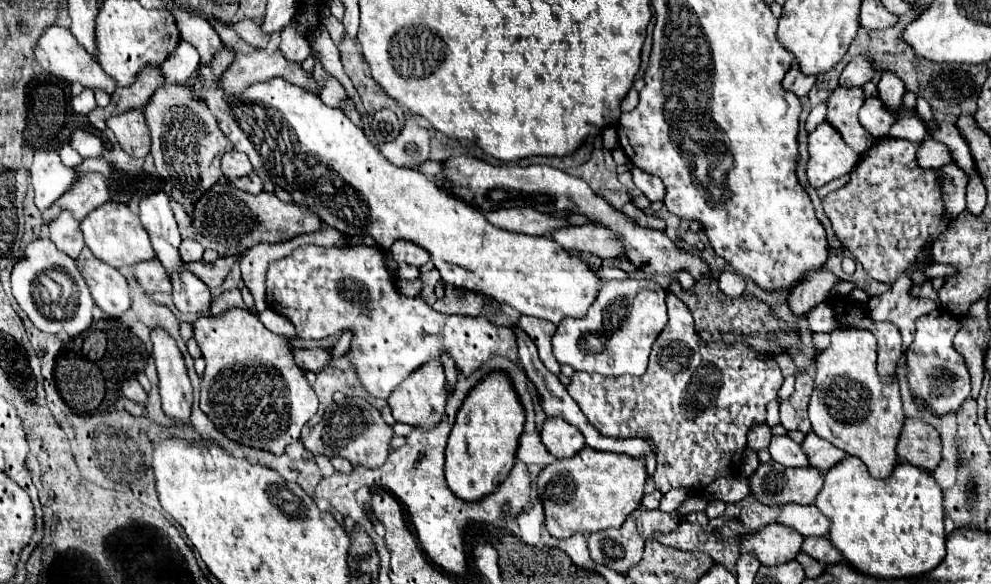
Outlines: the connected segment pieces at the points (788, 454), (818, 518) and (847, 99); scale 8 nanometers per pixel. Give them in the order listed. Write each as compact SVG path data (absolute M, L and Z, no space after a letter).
M775 435L771 439L771 445L769 445L769 451L771 451L771 457L785 465L785 467L807 467L809 461L801 449L799 443L795 443L793 439L789 439L787 435L785 437L779 437Z
M789 503L783 505L777 523L795 529L805 537L827 537L829 535L829 521L815 505L797 505Z
M837 87L827 99L825 121L837 129L843 141L855 151L863 153L873 145L873 135L857 121L857 111L863 105L861 87Z

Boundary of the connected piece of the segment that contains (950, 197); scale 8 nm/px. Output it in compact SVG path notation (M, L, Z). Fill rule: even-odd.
M949 163L941 169L945 175L943 179L943 191L945 191L945 205L951 219L955 219L959 213L965 211L965 189L969 177L965 177L965 171L961 171L955 163Z

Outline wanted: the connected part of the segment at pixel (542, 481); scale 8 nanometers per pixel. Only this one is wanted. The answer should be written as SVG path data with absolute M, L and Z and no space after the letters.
M583 447L575 457L547 465L537 477L537 495L545 511L545 527L557 539L567 539L573 533L587 535L609 527L621 527L627 515L641 505L645 481L643 459Z

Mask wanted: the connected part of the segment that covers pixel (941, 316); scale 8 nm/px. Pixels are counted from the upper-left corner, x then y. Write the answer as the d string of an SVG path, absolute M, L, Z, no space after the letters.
M935 309L927 315L917 319L915 341L905 351L905 365L907 365L907 383L913 391L915 403L931 411L933 415L947 415L955 413L963 401L971 395L971 375L967 369L965 359L955 351L953 337L961 329L961 317L951 317L943 309Z

